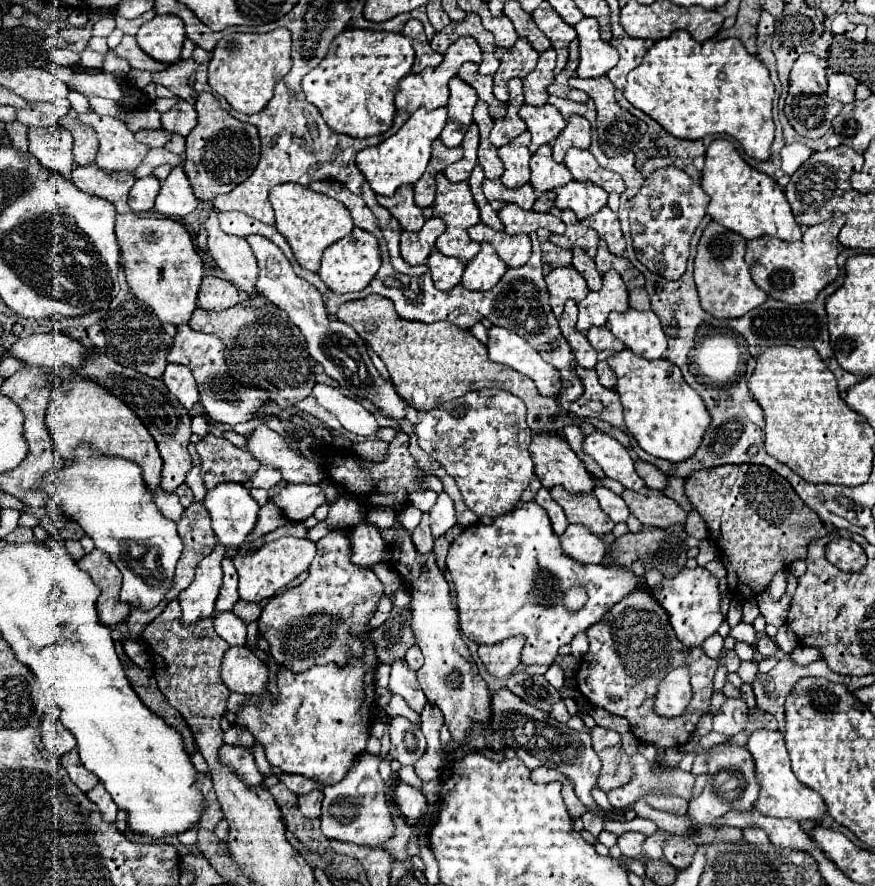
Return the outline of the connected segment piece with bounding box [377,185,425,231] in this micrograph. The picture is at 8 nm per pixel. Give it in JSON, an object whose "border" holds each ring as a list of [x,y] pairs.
{"border":[[[413,185],[399,187],[391,197],[377,195],[379,205],[383,205],[401,225],[405,231],[419,231],[425,223],[425,217],[421,215],[421,209],[413,201]]]}

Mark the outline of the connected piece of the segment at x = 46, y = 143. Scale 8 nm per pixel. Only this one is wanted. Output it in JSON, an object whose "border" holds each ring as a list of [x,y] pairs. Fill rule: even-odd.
{"border":[[[51,125],[45,129],[29,129],[29,151],[55,173],[69,177],[73,169],[73,137],[61,125]]]}

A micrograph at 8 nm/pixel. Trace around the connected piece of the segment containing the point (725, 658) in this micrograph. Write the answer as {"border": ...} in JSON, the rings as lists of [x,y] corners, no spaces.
{"border":[[[723,649],[721,655],[719,655],[719,661],[727,667],[727,671],[737,671],[741,659],[735,655],[735,651],[729,651],[729,649]]]}

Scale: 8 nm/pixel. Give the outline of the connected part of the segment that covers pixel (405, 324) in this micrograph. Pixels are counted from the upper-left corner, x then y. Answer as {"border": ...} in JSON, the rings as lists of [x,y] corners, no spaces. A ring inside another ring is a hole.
{"border":[[[367,295],[365,299],[349,301],[339,307],[337,317],[339,321],[351,325],[383,359],[397,393],[417,411],[435,409],[445,401],[463,397],[483,387],[499,387],[525,401],[529,409],[529,429],[533,433],[551,433],[551,425],[545,425],[545,397],[537,393],[535,383],[507,365],[489,363],[485,345],[471,331],[459,329],[457,325],[445,321],[405,321],[383,295]]]}

